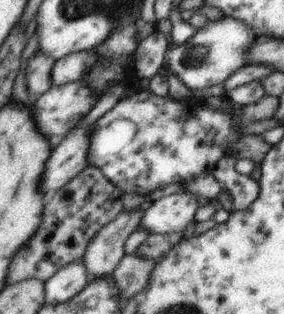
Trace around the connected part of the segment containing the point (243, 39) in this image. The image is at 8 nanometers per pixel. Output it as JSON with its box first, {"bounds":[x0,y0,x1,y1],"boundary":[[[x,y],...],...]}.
{"bounds":[158,16,255,90],"boundary":[[[226,16],[219,20],[207,22],[203,28],[186,43],[181,46],[173,44],[173,22],[169,18],[163,18],[158,24],[158,29],[169,36],[171,48],[167,52],[166,66],[168,66],[177,77],[193,90],[207,90],[215,84],[225,84],[231,80],[233,75],[241,68],[248,66],[249,52],[253,50],[255,36],[247,28],[245,20],[237,20],[236,17]]]}

